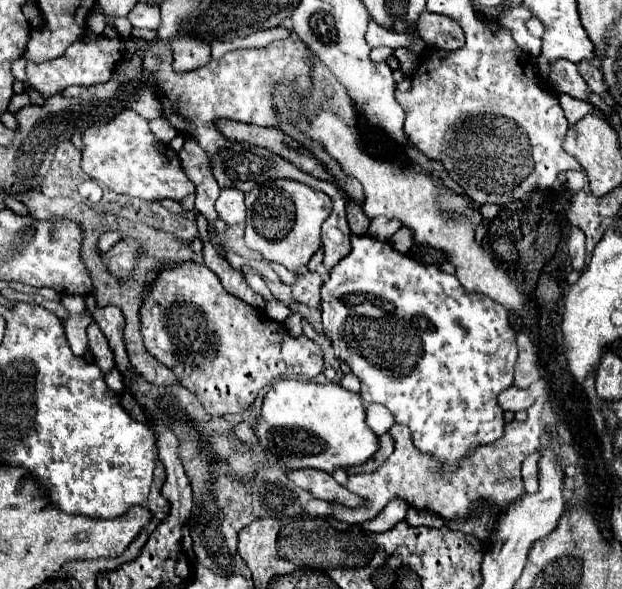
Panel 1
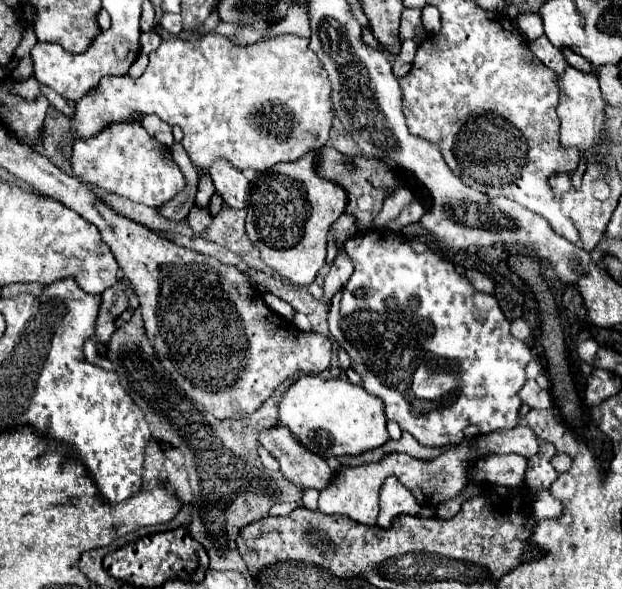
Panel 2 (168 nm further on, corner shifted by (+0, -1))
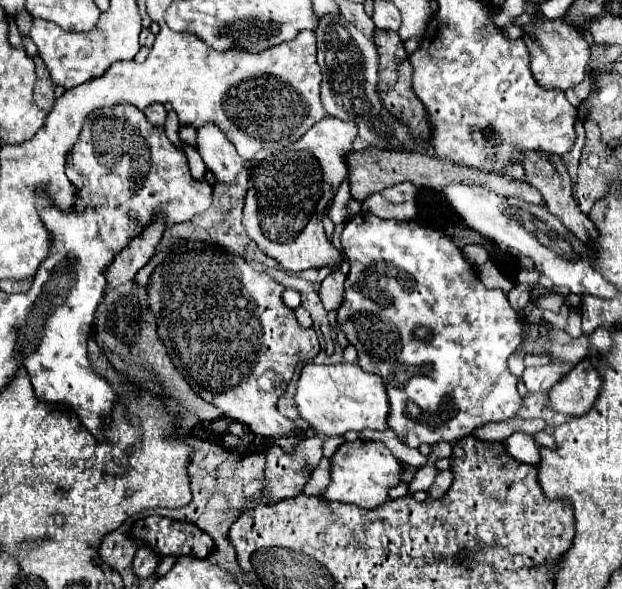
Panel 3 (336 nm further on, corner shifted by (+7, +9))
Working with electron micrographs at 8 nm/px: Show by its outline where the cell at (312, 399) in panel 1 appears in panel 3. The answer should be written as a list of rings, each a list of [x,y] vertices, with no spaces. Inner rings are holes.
[[[306,363],[298,379],[294,399],[300,417],[306,419],[318,435],[330,437],[362,429],[384,431],[388,427],[386,417],[390,411],[390,401],[386,397],[384,383],[378,375],[366,373],[356,363],[340,363],[340,365]]]

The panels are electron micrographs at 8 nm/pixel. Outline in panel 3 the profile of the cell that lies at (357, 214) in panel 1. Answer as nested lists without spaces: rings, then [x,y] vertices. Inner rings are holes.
[[[366,149],[364,153],[354,153],[348,157],[348,167],[350,167],[350,189],[352,197],[356,201],[364,201],[372,193],[380,193],[386,187],[392,187],[402,181],[412,181],[418,187],[432,187],[432,189],[444,189],[450,183],[464,183],[464,185],[484,185],[484,189],[490,189],[494,193],[502,193],[502,197],[520,197],[522,201],[534,203],[534,205],[544,205],[544,197],[528,185],[526,181],[510,179],[508,175],[502,173],[486,173],[480,169],[470,169],[468,165],[454,165],[452,161],[440,159],[436,155],[426,155],[420,151],[376,151],[376,149]]]

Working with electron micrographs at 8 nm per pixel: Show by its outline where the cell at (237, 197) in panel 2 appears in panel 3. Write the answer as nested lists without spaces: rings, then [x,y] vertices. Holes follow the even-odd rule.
[[[206,123],[202,125],[202,129],[198,129],[196,147],[206,167],[214,173],[216,181],[220,183],[236,181],[242,169],[242,157],[236,153],[234,145],[214,123]]]

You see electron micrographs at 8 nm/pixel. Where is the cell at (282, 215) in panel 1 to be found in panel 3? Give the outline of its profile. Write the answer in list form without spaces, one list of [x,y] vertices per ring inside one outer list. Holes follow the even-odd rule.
[[[326,115],[294,145],[278,151],[262,149],[250,161],[250,189],[244,205],[244,227],[252,241],[286,271],[338,267],[344,253],[338,251],[324,235],[322,215],[334,199],[338,185],[348,177],[346,153],[352,153],[358,125]]]

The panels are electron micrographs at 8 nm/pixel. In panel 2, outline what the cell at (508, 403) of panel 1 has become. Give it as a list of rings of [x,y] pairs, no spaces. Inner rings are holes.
[[[527,381],[521,391],[519,391],[519,397],[523,399],[525,405],[529,405],[531,409],[547,409],[551,407],[551,401],[549,401],[549,393],[539,389],[539,385],[535,381]]]

